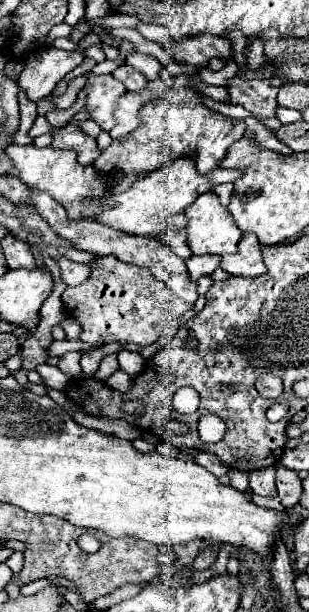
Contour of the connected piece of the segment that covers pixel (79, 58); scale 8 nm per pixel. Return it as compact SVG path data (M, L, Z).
M89 33L81 39L77 51L61 51L61 49L41 49L35 51L27 61L25 69L17 81L19 87L25 89L27 97L31 101L39 101L45 95L49 95L55 85L77 65L83 63L85 59L85 49L91 45L101 43L101 37L97 33Z

